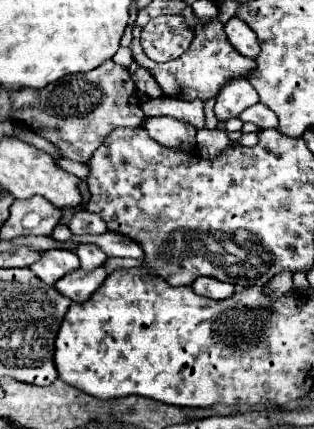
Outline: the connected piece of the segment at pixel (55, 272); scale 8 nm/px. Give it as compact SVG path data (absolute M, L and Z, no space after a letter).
M47 250L41 258L31 266L41 282L53 286L59 278L79 268L79 258L71 250Z

